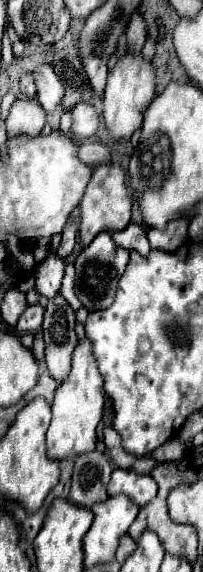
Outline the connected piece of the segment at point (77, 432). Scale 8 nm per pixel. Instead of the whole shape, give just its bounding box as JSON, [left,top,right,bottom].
[47,340,103,460]

